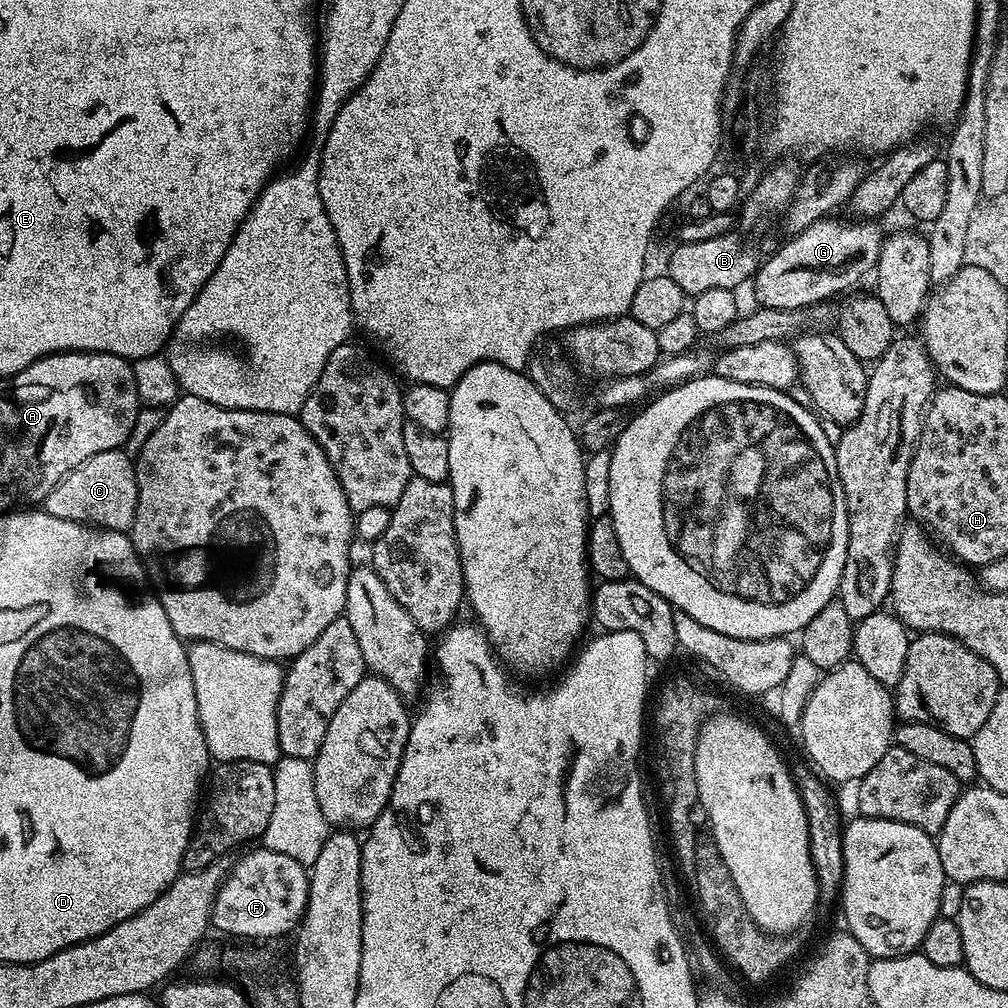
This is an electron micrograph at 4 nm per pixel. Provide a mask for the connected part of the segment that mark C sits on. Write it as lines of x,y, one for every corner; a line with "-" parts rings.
119,448
106,450
97,459
82,462
82,466
62,478
62,482
58,482
58,486
54,486
42,501
43,511
54,514
54,518
66,518
70,522
123,533
131,529
137,506
136,465
133,457

